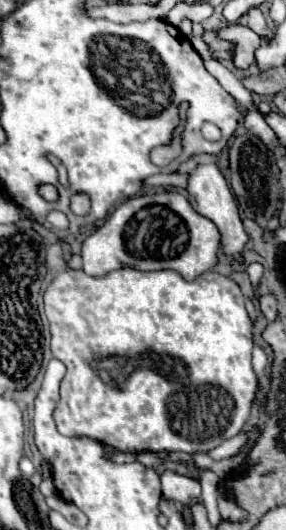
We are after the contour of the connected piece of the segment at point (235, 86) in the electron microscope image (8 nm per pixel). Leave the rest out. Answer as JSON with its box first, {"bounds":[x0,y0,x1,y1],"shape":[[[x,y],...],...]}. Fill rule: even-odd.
{"bounds":[205,59,259,111],"shape":[[[209,59],[209,61],[205,61],[205,67],[207,67],[207,71],[223,85],[223,89],[225,89],[227,93],[231,93],[241,105],[259,111],[257,105],[253,103],[253,97],[249,95],[249,89],[247,89],[225,65],[221,65],[217,59]]]}

